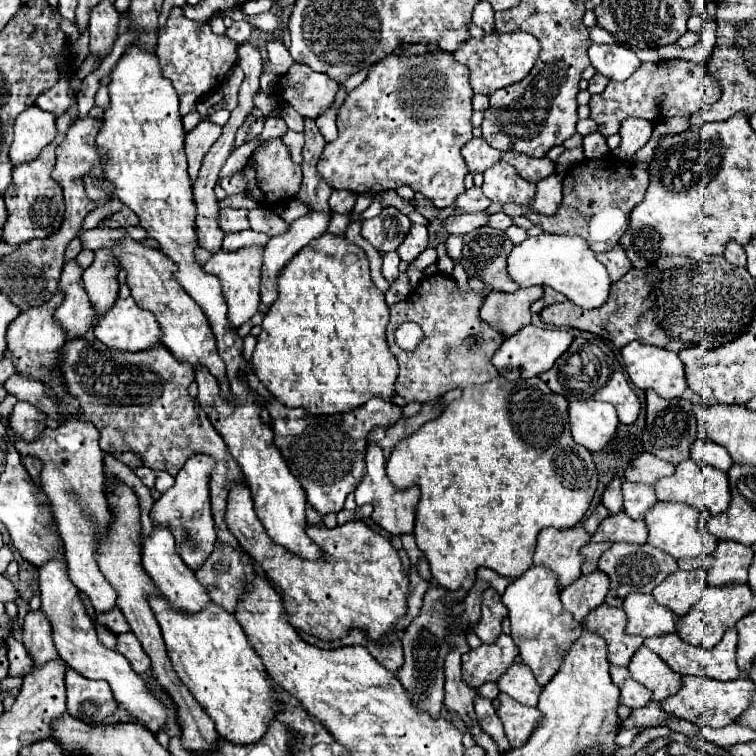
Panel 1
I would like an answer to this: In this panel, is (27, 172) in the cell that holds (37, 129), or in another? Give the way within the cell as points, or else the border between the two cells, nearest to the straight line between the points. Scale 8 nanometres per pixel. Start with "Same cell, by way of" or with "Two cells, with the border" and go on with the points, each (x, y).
Two cells, with the border (12, 167), (33, 161), (38, 157), (40, 151), (56, 138), (57, 129), (55, 122), (57, 118)

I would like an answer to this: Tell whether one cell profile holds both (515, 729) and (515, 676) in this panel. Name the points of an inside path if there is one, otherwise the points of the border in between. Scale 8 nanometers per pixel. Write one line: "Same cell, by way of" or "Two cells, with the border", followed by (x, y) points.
Two cells, with the border (501, 692), (507, 693), (508, 695), (510, 695), (510, 697), (513, 697), (516, 701), (519, 701), (524, 705), (529, 705), (532, 707), (537, 706)

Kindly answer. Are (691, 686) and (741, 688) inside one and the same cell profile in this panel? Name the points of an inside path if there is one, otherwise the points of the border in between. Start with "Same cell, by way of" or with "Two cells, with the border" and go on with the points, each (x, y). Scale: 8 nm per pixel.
Same cell, by way of (696, 699), (732, 695)

